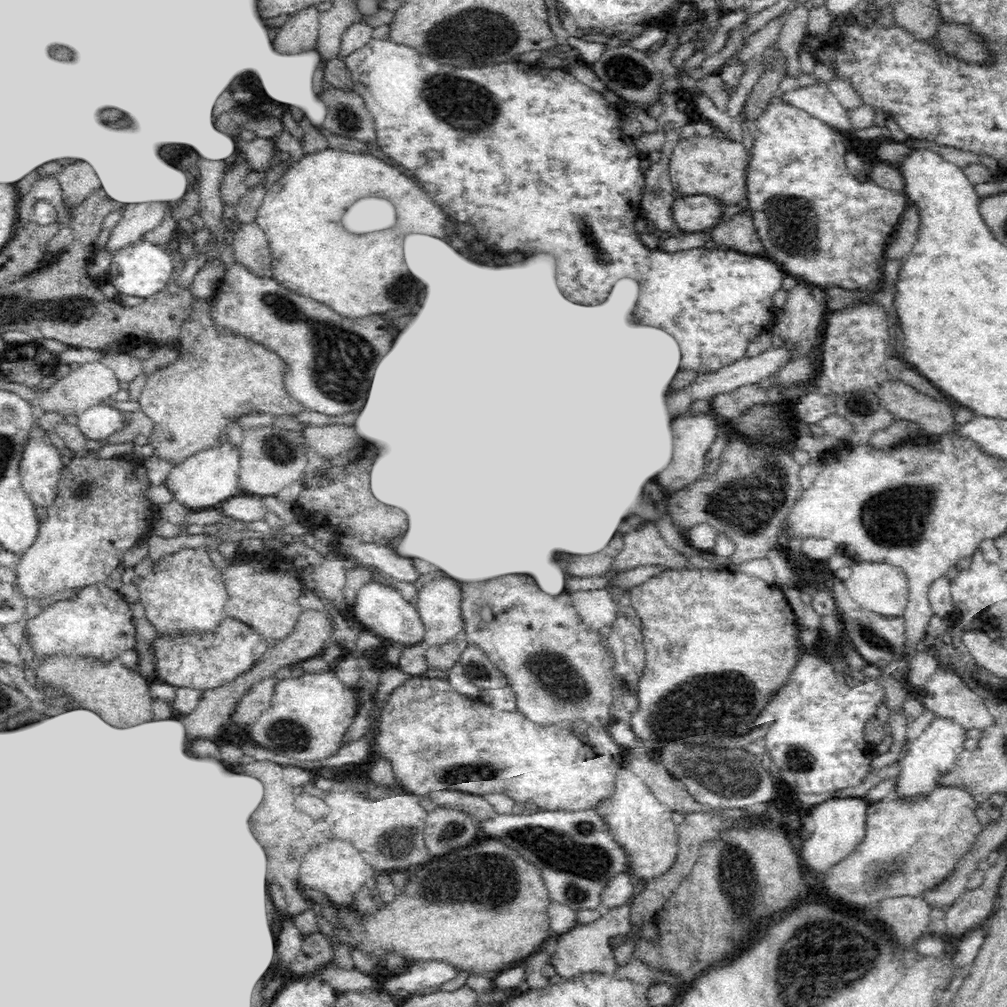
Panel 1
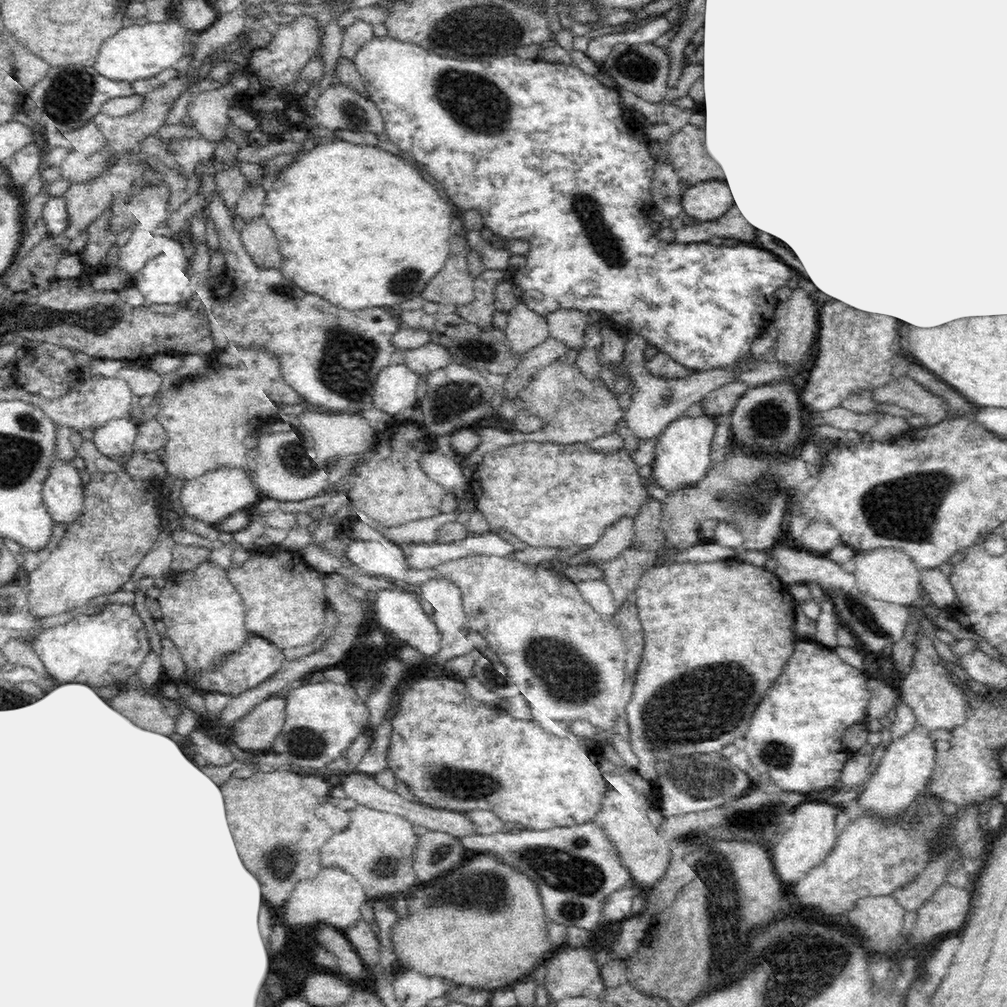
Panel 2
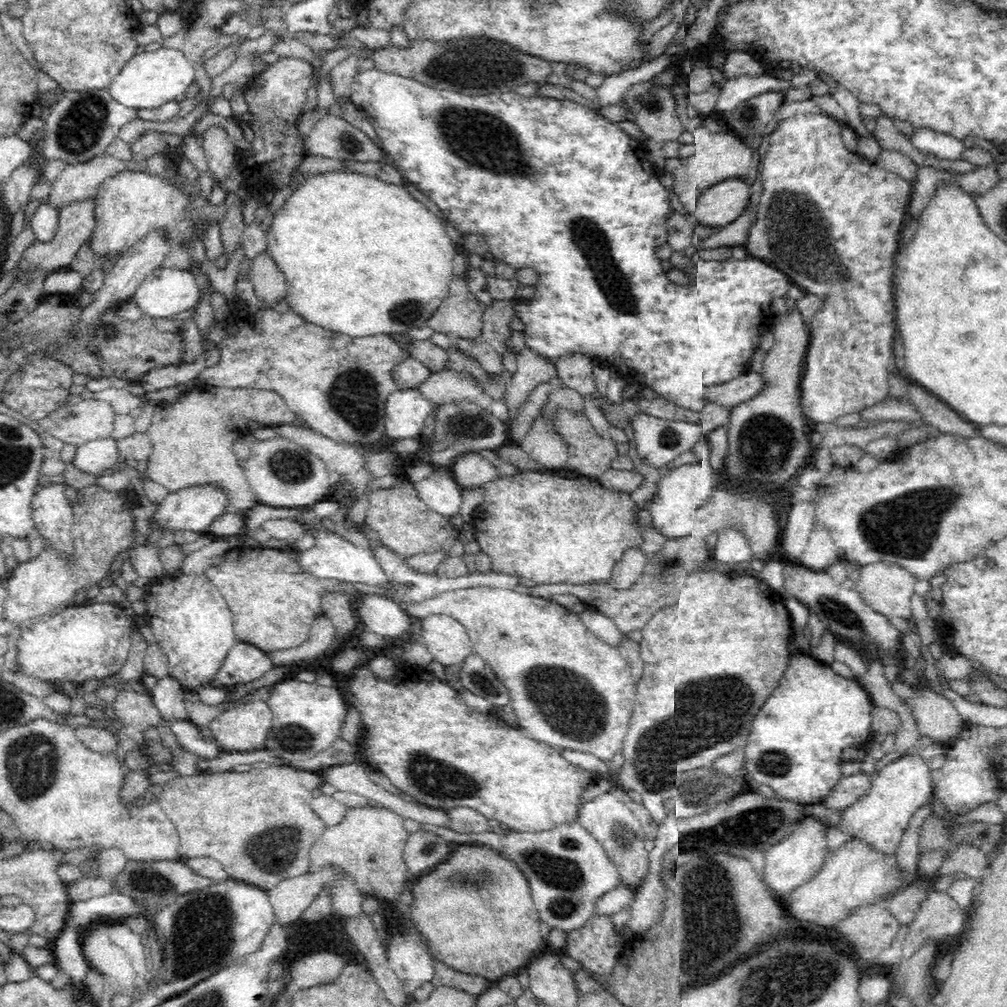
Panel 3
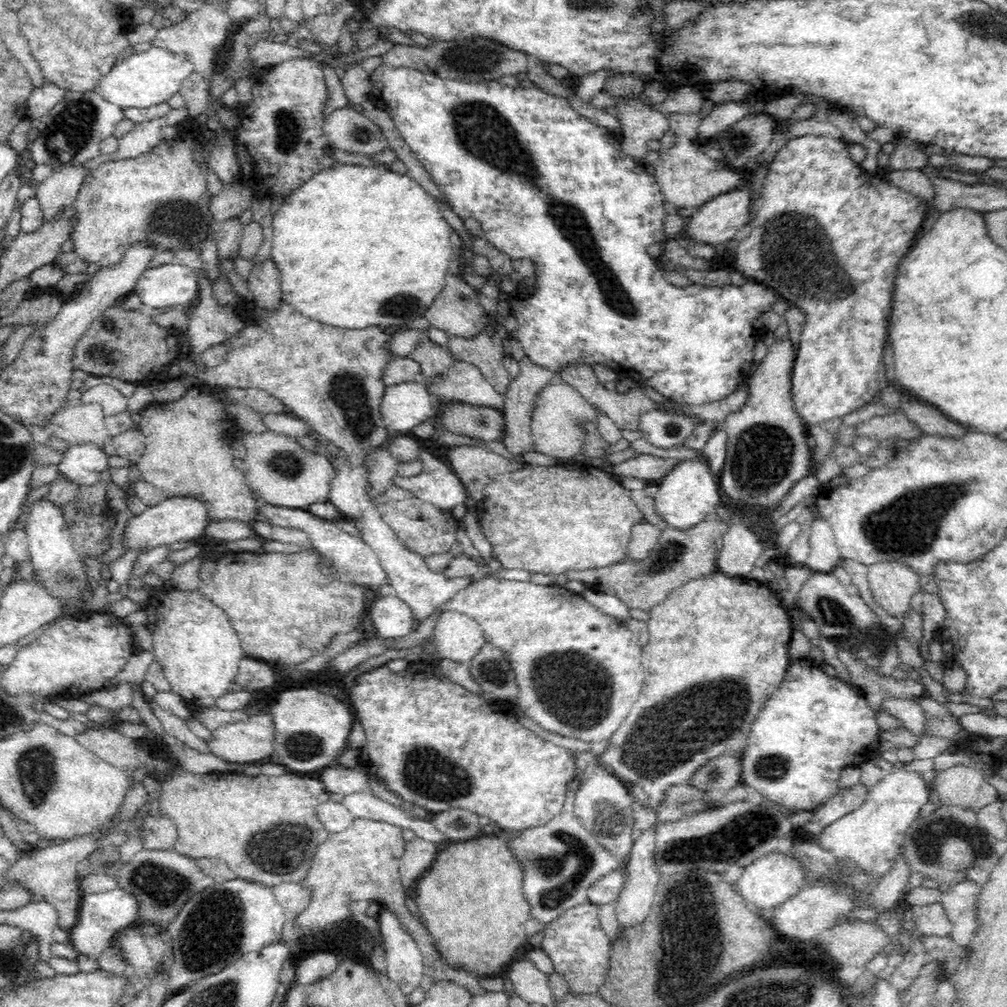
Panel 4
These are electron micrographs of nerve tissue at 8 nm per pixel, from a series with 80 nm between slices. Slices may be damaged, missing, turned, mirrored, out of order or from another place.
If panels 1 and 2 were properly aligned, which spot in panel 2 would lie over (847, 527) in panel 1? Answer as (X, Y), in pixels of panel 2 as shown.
(853, 514)

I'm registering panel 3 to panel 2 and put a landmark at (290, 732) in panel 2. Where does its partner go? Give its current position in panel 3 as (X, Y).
(281, 723)

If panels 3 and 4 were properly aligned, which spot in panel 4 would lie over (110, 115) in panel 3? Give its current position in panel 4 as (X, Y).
(104, 109)

